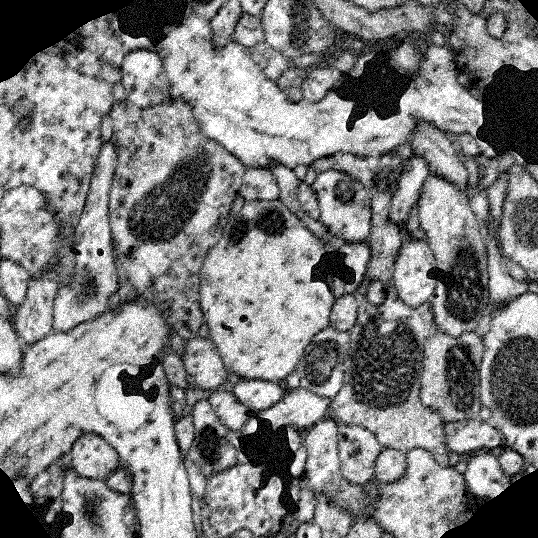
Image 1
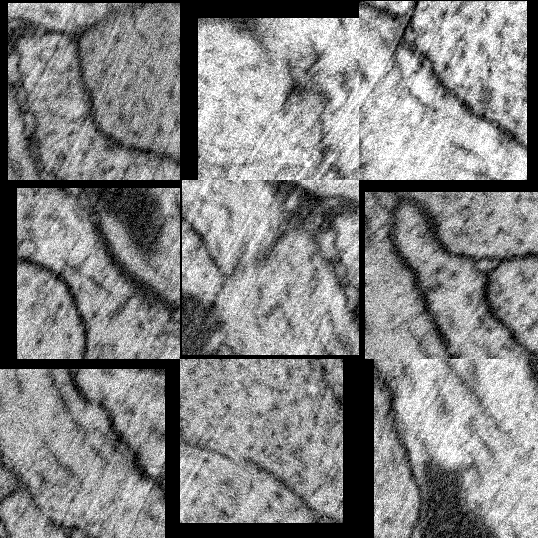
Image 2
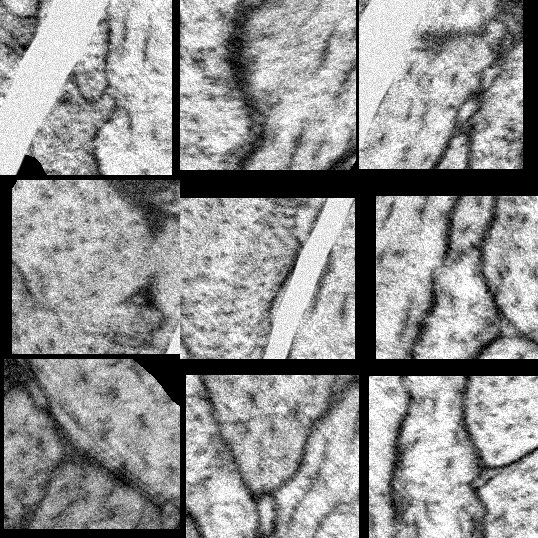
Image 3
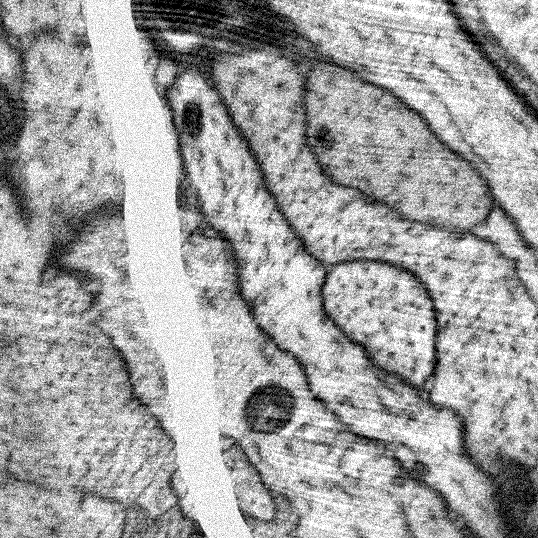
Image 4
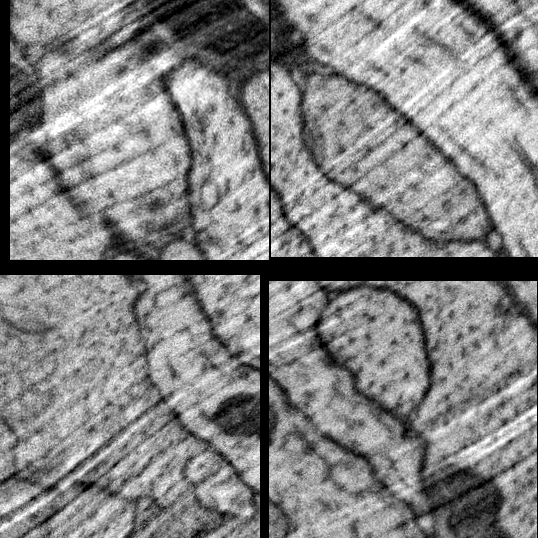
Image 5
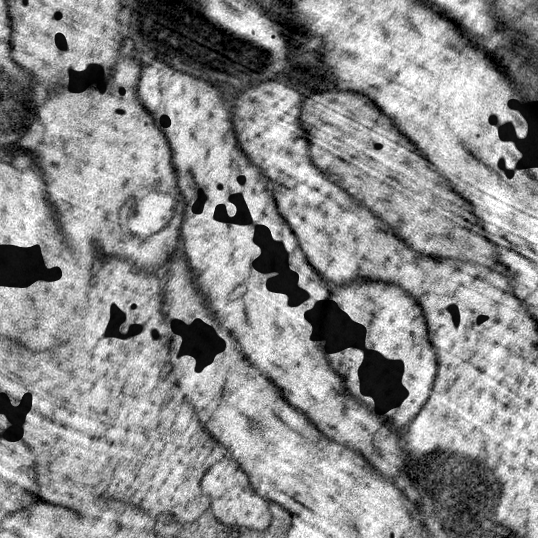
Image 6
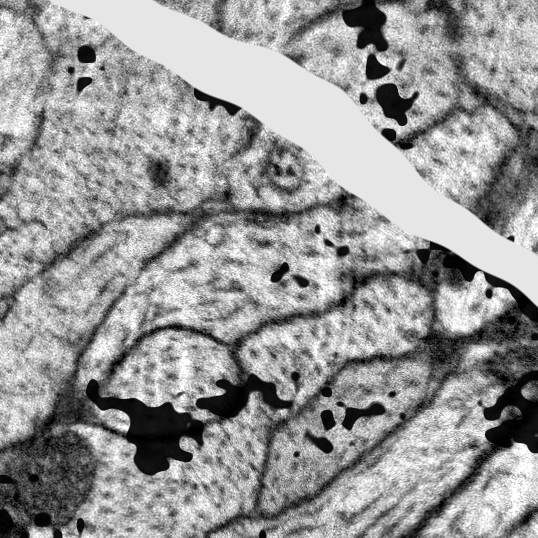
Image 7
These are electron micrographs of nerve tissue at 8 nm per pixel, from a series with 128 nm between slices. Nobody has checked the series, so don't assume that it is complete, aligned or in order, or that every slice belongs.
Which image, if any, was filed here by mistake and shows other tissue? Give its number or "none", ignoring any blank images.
1

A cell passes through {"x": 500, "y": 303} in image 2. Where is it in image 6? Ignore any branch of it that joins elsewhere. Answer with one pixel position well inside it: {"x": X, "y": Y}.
{"x": 376, "y": 335}

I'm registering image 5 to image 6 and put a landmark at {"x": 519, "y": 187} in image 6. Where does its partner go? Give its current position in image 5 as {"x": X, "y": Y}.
{"x": 521, "y": 165}

